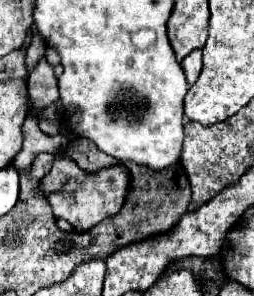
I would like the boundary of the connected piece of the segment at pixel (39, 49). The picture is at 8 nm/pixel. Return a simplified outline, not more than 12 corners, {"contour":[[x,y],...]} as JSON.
{"contour":[[35,32],[27,46],[27,68],[45,54],[45,40]]}

